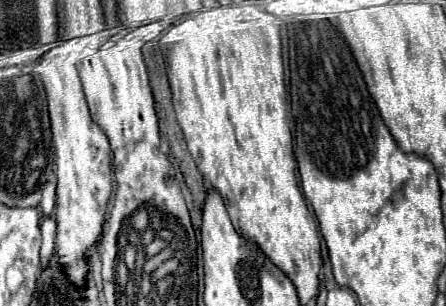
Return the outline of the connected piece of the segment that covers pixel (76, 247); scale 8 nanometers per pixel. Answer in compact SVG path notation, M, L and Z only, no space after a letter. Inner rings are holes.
M85 37L75 41L63 41L59 47L47 51L37 63L35 71L41 75L45 93L47 93L47 103L49 103L49 117L51 117L51 131L53 131L53 147L55 147L55 163L57 163L57 257L63 269L67 269L67 277L75 281L75 285L83 285L83 277L89 271L89 263L85 261L93 249L95 241L101 235L101 227L105 221L105 211L107 211L107 201L111 195L111 149L107 143L107 137L103 137L103 131L95 121L91 119L91 113L87 109L87 101L83 95L83 87L79 81L77 73L77 59L81 57L81 41Z

